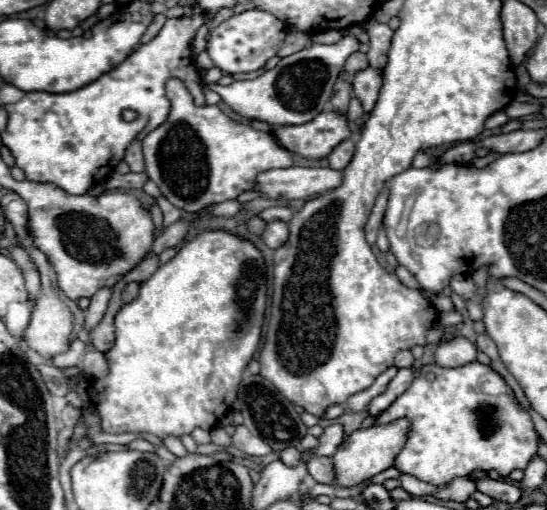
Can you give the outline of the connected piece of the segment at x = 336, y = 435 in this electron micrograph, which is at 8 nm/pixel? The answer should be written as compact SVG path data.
M335 423L335 425L325 427L323 435L319 437L319 447L315 447L315 449L311 449L311 451L317 451L317 455L327 455L327 457L331 457L333 451L341 445L341 441L343 441L343 425Z

